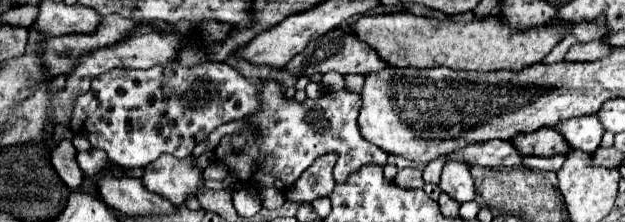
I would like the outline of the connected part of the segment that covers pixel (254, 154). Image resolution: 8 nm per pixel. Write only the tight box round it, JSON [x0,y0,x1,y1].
[213,82,387,190]

